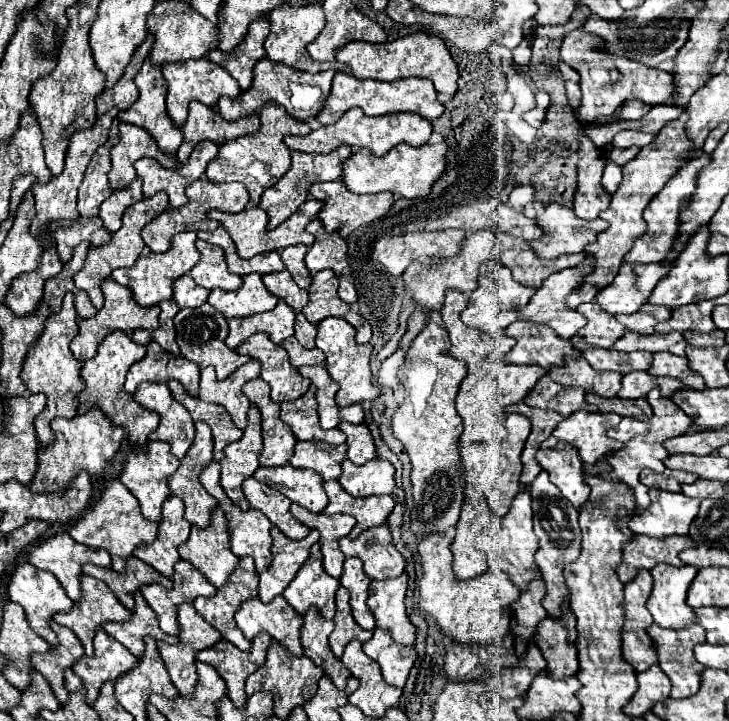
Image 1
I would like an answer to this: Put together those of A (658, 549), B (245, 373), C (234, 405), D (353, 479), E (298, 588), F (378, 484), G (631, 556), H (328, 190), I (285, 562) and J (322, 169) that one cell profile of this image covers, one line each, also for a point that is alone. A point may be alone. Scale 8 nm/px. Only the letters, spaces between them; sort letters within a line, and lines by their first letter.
A G
B C
D F
E
H
I
J

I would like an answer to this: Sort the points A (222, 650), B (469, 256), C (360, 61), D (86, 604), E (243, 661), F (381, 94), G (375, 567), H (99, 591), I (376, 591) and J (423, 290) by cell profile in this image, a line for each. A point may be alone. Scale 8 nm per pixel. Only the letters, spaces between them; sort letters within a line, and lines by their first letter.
A E
B J
C
D H
F
G
I

